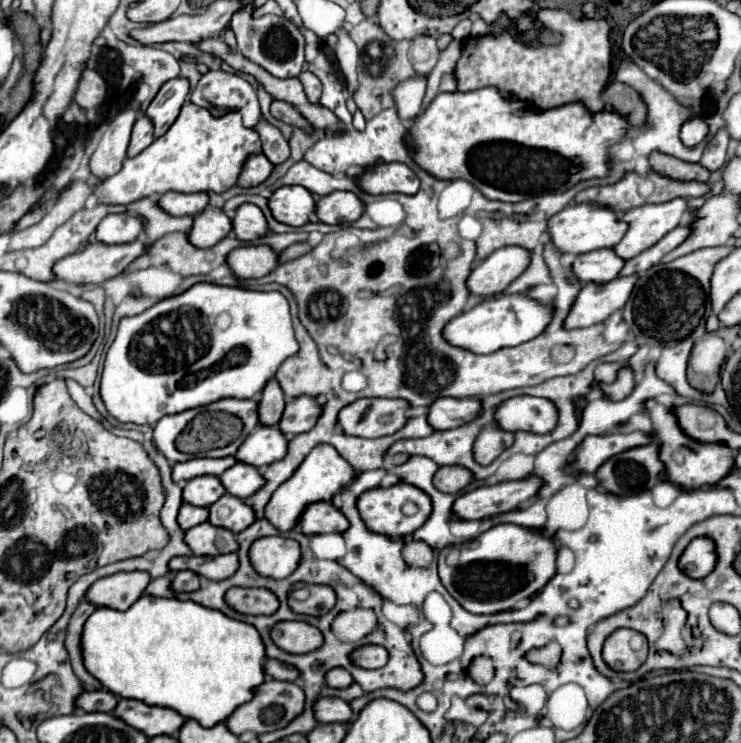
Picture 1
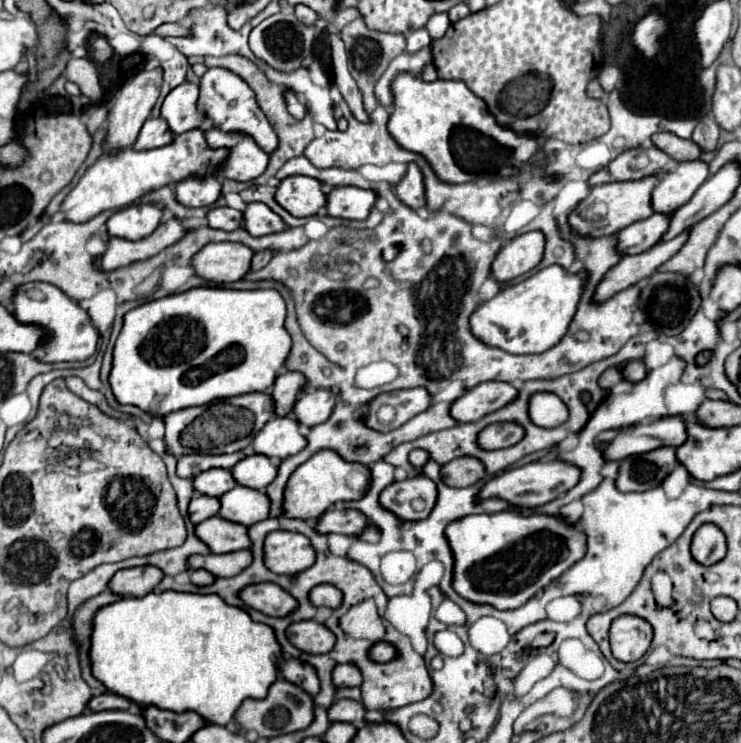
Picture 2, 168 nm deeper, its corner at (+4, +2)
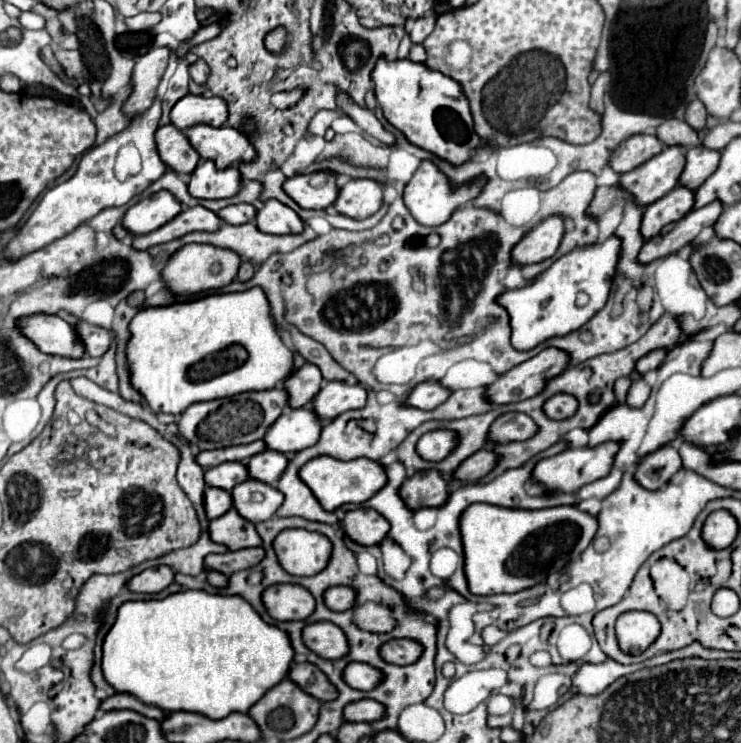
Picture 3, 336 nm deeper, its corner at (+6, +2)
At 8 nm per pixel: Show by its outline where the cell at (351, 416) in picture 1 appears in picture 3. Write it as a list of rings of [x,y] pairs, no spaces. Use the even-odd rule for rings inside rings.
[[[422,382],[408,394],[406,406],[420,408],[420,410],[434,410],[450,396],[450,390],[438,382]]]

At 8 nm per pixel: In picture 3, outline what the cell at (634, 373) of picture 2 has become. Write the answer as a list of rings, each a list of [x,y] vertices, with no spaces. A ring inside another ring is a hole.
[[[654,350],[646,356],[642,356],[638,362],[636,362],[636,372],[640,374],[646,374],[648,370],[656,370],[662,362],[664,362],[664,356],[666,356],[668,350]]]

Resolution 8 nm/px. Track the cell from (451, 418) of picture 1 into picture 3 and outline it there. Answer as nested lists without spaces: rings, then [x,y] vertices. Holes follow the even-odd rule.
[[[546,348],[546,350],[542,350],[538,356],[530,358],[528,362],[522,362],[520,366],[516,366],[516,368],[512,368],[512,370],[508,370],[506,374],[498,376],[496,382],[492,382],[490,386],[486,386],[484,398],[486,398],[490,404],[510,404],[510,402],[520,402],[520,400],[532,398],[532,396],[536,396],[536,394],[544,388],[544,378],[558,376],[558,374],[564,372],[566,368],[568,368],[568,356],[566,356],[562,350]]]

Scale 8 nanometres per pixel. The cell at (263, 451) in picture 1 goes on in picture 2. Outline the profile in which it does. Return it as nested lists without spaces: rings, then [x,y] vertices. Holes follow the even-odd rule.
[[[272,416],[268,424],[254,436],[254,450],[268,458],[288,458],[298,454],[308,444],[300,430],[300,422],[294,416]]]

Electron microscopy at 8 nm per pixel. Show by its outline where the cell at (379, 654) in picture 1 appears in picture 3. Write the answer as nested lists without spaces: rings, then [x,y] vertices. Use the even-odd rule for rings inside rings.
[[[392,638],[380,648],[380,656],[390,664],[414,664],[422,654],[422,646],[408,638]]]

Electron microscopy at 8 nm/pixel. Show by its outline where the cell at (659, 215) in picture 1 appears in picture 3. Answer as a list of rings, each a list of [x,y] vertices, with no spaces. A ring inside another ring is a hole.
[[[694,146],[686,150],[686,166],[678,178],[678,186],[684,188],[698,188],[698,184],[702,184],[710,174],[714,174],[714,170],[718,168],[718,160],[720,160],[720,152],[708,150],[706,146]]]

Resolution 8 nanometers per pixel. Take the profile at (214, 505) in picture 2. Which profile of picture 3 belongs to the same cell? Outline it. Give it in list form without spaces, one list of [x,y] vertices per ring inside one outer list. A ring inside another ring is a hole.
[[[206,488],[204,490],[204,510],[208,520],[214,520],[232,508],[230,492],[222,492],[220,488]]]

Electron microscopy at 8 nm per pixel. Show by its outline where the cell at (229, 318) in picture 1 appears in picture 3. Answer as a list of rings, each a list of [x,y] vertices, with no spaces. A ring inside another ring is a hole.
[[[250,288],[232,294],[208,294],[204,298],[176,302],[170,306],[142,308],[130,322],[130,340],[126,360],[130,384],[142,394],[150,410],[160,414],[182,414],[190,404],[230,398],[250,390],[270,390],[284,382],[292,372],[294,354],[288,350],[274,326],[270,302],[262,288]],[[230,346],[242,346],[242,352],[230,352]]]

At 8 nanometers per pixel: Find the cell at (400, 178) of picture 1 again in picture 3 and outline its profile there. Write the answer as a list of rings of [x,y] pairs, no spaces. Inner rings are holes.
[[[424,160],[418,170],[414,172],[412,180],[406,184],[406,190],[404,190],[404,204],[406,208],[410,210],[410,214],[424,226],[438,226],[442,222],[446,222],[450,218],[450,214],[456,210],[456,208],[462,208],[466,204],[470,204],[478,192],[480,192],[480,186],[484,184],[484,178],[480,178],[478,182],[474,182],[472,186],[462,186],[458,190],[454,190],[448,182],[448,178],[430,162],[430,160]]]

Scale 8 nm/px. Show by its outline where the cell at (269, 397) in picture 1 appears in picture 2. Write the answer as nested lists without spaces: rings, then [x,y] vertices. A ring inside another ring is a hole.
[[[282,372],[276,382],[274,382],[274,390],[272,390],[272,398],[276,402],[276,414],[278,416],[288,416],[296,404],[298,394],[306,388],[306,376],[300,372]]]

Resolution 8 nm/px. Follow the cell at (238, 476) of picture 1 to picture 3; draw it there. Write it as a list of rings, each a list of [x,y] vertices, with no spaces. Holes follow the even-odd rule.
[[[264,450],[260,454],[254,454],[248,460],[246,468],[248,468],[250,478],[260,480],[268,486],[276,486],[276,482],[280,478],[280,474],[284,472],[286,464],[288,464],[288,458],[284,454],[274,452],[274,450]]]

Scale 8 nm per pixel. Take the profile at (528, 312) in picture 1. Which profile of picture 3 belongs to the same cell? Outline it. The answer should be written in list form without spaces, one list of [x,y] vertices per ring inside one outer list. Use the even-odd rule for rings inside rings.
[[[610,236],[602,244],[574,248],[574,252],[554,260],[554,264],[530,284],[502,292],[496,302],[506,308],[510,316],[514,350],[532,350],[548,338],[566,336],[582,328],[600,308],[604,308],[616,272],[618,252],[620,240],[616,236]]]

